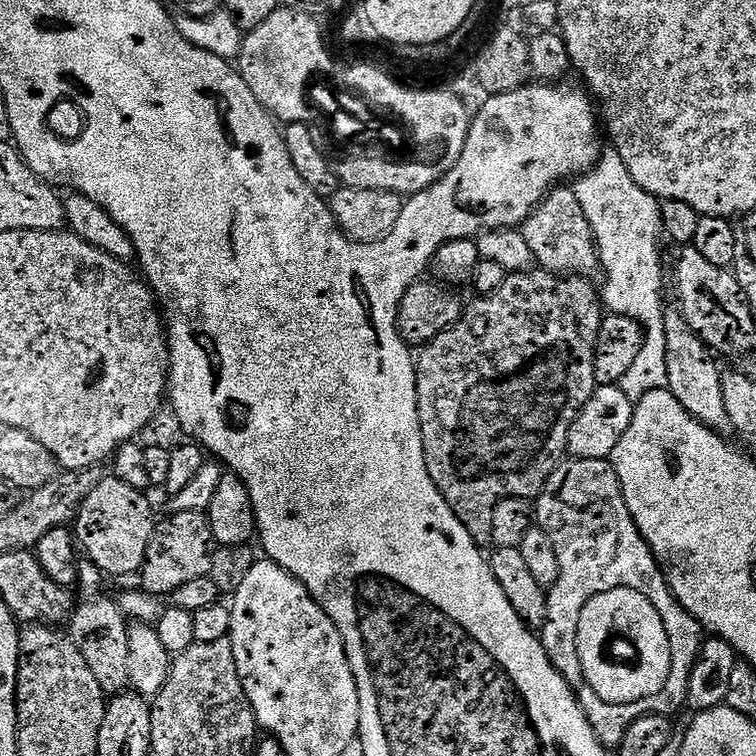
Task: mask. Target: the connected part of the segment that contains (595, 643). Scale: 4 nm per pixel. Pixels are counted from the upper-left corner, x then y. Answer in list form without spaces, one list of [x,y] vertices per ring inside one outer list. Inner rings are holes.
[[[615,588],[590,598],[580,612],[576,630],[577,641],[583,645],[585,642],[586,645],[591,646],[594,650],[590,656],[590,664],[585,663],[583,665],[584,677],[588,683],[588,688],[594,690],[594,694],[598,698],[602,698],[602,702],[614,702],[617,704],[623,698],[654,694],[654,690],[662,689],[662,686],[666,686],[669,676],[673,675],[674,658],[670,654],[670,642],[666,634],[666,626],[658,614],[658,610],[654,610],[650,598],[646,598],[646,594],[638,594],[638,590]],[[620,620],[632,620],[632,624],[620,624]],[[636,620],[640,620],[640,624],[636,624]],[[620,628],[646,629],[647,632],[632,632],[631,647],[633,648],[638,644],[658,643],[658,655],[650,660],[634,660],[634,663],[629,662],[625,668],[620,664],[615,664],[612,660],[607,660],[603,654],[604,647],[608,643],[611,645],[615,641]]]

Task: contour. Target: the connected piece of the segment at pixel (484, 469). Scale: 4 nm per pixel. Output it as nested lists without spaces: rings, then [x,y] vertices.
[[[543,270],[514,272],[505,275],[504,278],[505,280],[497,286],[496,292],[474,301],[469,308],[467,305],[461,311],[460,319],[452,327],[435,336],[430,343],[423,345],[419,349],[420,357],[415,357],[414,360],[416,366],[416,422],[422,430],[424,466],[428,469],[432,484],[438,486],[440,499],[448,503],[450,510],[454,510],[456,522],[470,534],[473,545],[476,546],[492,544],[492,511],[500,500],[518,498],[531,501],[539,496],[544,483],[548,480],[548,475],[555,470],[558,461],[565,455],[569,426],[580,413],[582,405],[591,398],[598,387],[593,370],[593,356],[602,319],[602,301],[597,289],[595,287],[592,289],[593,281],[583,276],[570,276]]]

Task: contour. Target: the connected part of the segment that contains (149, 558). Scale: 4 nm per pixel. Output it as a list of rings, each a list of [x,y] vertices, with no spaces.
[[[179,510],[173,513],[169,520],[161,519],[157,523],[150,546],[146,546],[144,565],[138,573],[139,587],[150,596],[171,597],[172,593],[186,586],[186,582],[194,582],[194,578],[209,575],[210,572],[214,542],[206,542],[206,532],[212,532],[207,515]]]

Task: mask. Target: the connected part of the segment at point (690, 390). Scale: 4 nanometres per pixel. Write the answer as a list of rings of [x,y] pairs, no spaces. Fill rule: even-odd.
[[[668,314],[663,317],[663,339],[668,391],[674,394],[674,398],[678,398],[680,405],[695,420],[720,436],[731,437],[734,431],[723,404],[722,368],[716,365],[717,357],[695,336],[688,323],[680,319],[679,315]]]

